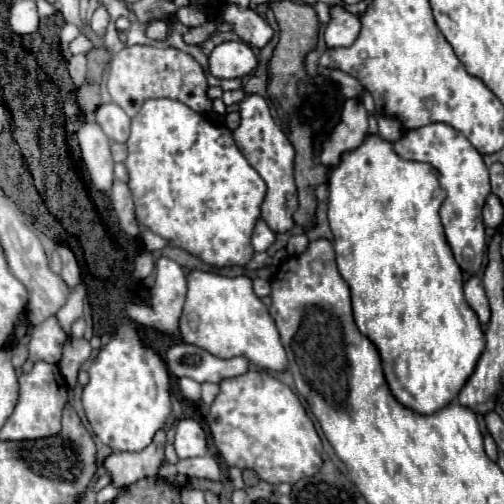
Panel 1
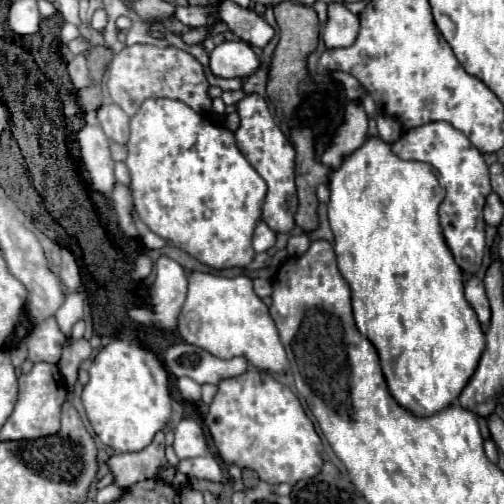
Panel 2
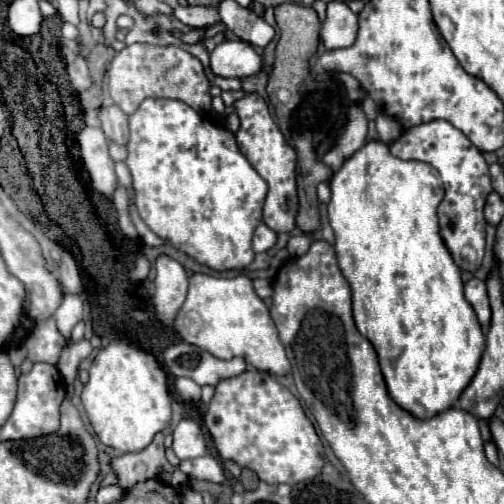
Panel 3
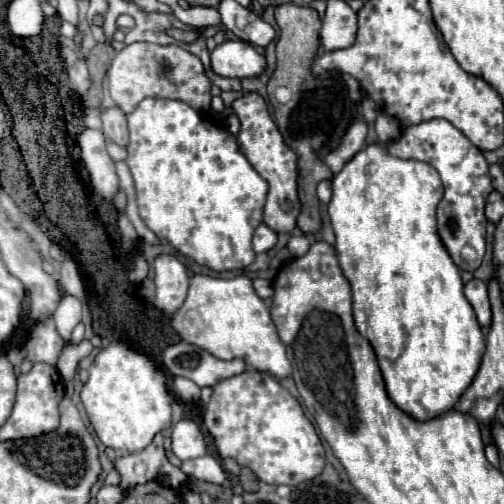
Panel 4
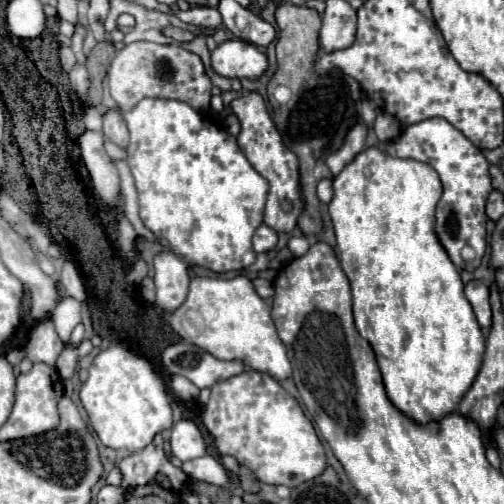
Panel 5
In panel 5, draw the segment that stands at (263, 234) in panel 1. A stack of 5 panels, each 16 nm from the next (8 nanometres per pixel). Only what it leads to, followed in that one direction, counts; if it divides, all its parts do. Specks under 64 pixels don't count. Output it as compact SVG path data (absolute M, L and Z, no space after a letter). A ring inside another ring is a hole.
M262 224L256 234L254 234L254 250L260 254L260 252L270 252L278 242L278 234L268 228L266 224Z

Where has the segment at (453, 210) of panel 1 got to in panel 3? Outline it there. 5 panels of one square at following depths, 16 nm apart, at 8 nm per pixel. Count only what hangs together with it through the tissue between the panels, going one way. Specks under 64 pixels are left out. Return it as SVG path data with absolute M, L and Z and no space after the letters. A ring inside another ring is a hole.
M430 120L430 122L418 124L416 128L408 128L388 148L398 158L422 160L432 164L440 172L440 180L444 186L444 198L438 206L440 236L446 248L450 250L456 266L460 270L476 272L482 264L484 250L486 250L484 204L486 204L486 196L492 192L488 164L482 152L458 128L454 128L446 120ZM466 246L472 250L472 254L464 250Z

